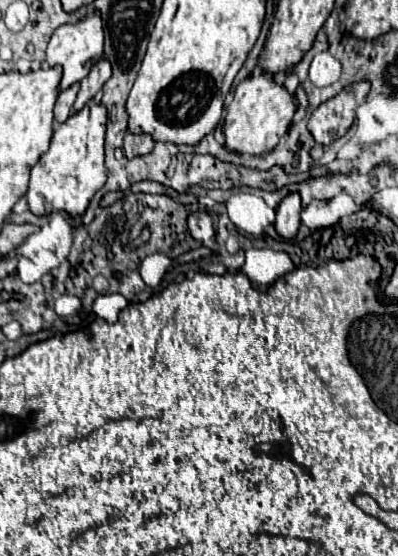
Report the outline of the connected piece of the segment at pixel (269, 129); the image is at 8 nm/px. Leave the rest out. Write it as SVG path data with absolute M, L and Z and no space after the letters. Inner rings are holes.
M270 76L244 78L234 90L234 100L226 108L226 124L224 124L226 148L254 156L270 152L288 132L294 112L296 112L294 96L284 86L276 84Z

